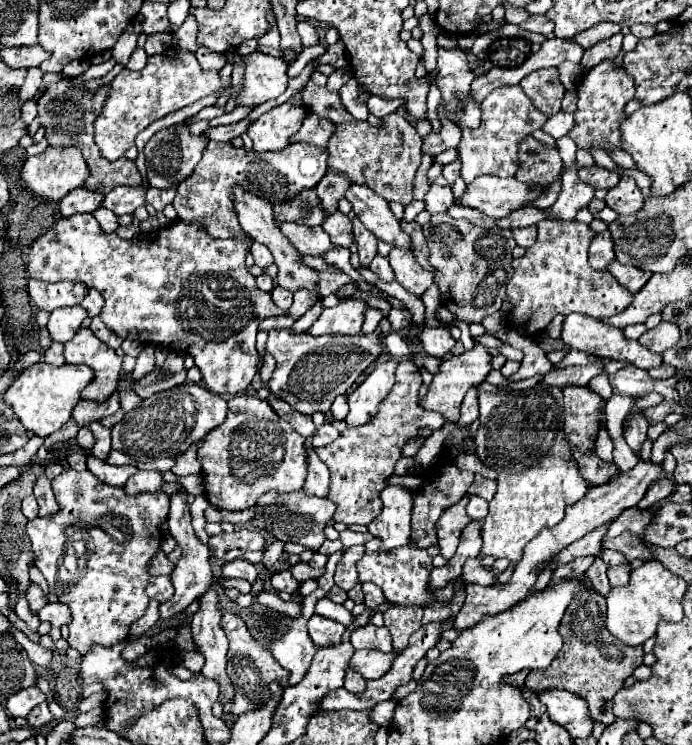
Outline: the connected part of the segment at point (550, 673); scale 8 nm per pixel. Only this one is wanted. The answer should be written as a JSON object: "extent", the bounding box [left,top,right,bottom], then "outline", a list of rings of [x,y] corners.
{"extent":[530,590,644,724],"outline":[[[588,590],[584,594],[578,594],[572,600],[572,606],[568,606],[562,622],[560,622],[560,634],[564,638],[564,646],[558,652],[558,656],[554,658],[554,662],[546,668],[546,670],[534,670],[534,676],[530,678],[530,682],[534,680],[534,690],[552,690],[552,688],[560,688],[560,690],[570,690],[580,694],[582,698],[586,698],[588,706],[590,706],[590,714],[596,722],[602,724],[610,724],[614,722],[614,712],[612,712],[612,698],[614,694],[622,688],[622,682],[634,672],[634,668],[638,668],[642,664],[644,652],[642,646],[626,646],[624,642],[620,642],[618,638],[614,638],[608,628],[606,628],[606,600],[596,594],[594,590]]]}

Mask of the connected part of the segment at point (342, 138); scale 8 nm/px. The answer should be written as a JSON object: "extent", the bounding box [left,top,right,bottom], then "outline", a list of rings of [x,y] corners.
{"extent":[302,72,422,206],"outline":[[[312,72],[308,84],[302,90],[302,100],[308,112],[320,118],[328,118],[334,124],[334,134],[328,140],[328,170],[346,176],[352,184],[368,186],[388,202],[400,202],[402,206],[410,204],[414,200],[414,174],[422,158],[422,138],[416,128],[396,112],[382,116],[380,126],[356,120],[342,106],[340,94],[330,92],[326,82],[328,76]]]}

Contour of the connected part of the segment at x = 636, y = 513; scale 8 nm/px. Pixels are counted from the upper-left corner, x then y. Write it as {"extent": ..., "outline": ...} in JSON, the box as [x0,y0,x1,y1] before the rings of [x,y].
{"extent":[602,508,652,540],"outline":[[[626,508],[626,510],[620,514],[620,518],[616,518],[616,522],[610,524],[610,528],[608,528],[608,532],[602,536],[602,540],[614,538],[614,536],[622,534],[624,530],[630,530],[632,534],[638,536],[638,534],[642,534],[644,526],[648,526],[650,518],[652,518],[652,512],[648,512],[648,510]]]}

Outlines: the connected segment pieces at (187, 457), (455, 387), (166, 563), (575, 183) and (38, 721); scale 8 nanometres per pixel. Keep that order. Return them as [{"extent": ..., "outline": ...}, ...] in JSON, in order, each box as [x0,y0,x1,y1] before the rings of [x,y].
[{"extent":[174,440,202,476],"outline":[[[202,440],[194,442],[192,448],[188,448],[182,456],[176,458],[176,464],[174,464],[174,474],[176,476],[188,476],[188,474],[200,474],[202,472],[202,464],[198,460],[198,454],[196,454],[196,448]]]},{"extent":[420,342,492,422],"outline":[[[474,342],[474,348],[472,350],[466,350],[462,352],[460,356],[456,358],[450,358],[450,360],[444,360],[440,364],[440,372],[434,376],[430,388],[428,388],[428,394],[420,400],[420,406],[424,410],[436,410],[440,412],[446,420],[452,420],[456,422],[460,418],[460,402],[464,400],[466,392],[478,384],[482,384],[488,376],[488,372],[492,370],[492,356],[488,352],[486,346],[482,346],[480,342]]]},{"extent":[152,552,174,576],"outline":[[[160,552],[160,554],[156,556],[156,562],[152,562],[152,576],[170,574],[172,570],[174,570],[174,562],[170,562],[164,552]]]},{"extent":[542,166,594,220],"outline":[[[576,166],[568,168],[562,176],[562,194],[554,202],[554,206],[542,210],[548,218],[560,218],[560,220],[574,220],[576,214],[590,204],[594,198],[592,186],[584,184],[578,178]]]},{"extent":[28,702,52,728],"outline":[[[42,702],[40,706],[36,706],[36,708],[28,714],[28,724],[30,724],[32,728],[42,728],[42,726],[48,724],[48,722],[52,722],[52,712],[48,710],[48,704],[46,704],[46,702]]]}]

